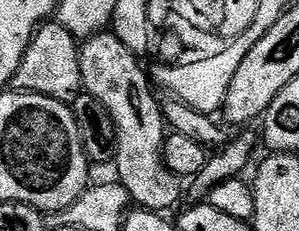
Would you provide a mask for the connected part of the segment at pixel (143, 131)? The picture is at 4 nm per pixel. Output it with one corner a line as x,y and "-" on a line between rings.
105,31
80,45
83,92
94,95
110,111
116,128
115,176
126,187
129,198
139,208
164,213
182,201
181,178
164,165
166,126
161,102
152,94
153,82
140,66
141,58
131,53
115,33

